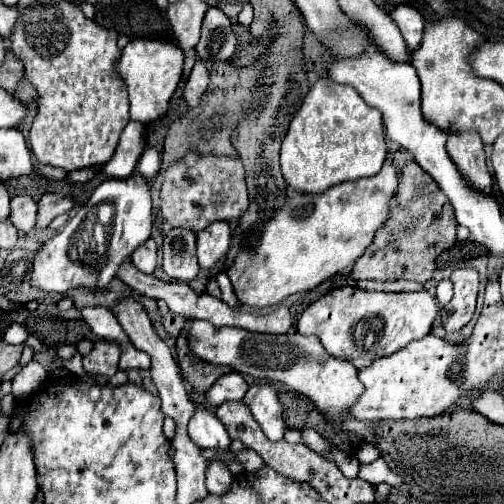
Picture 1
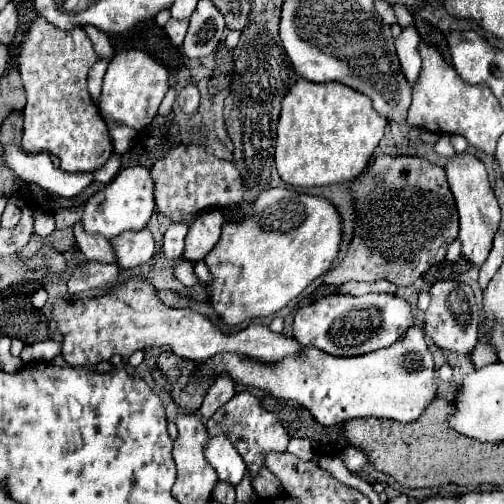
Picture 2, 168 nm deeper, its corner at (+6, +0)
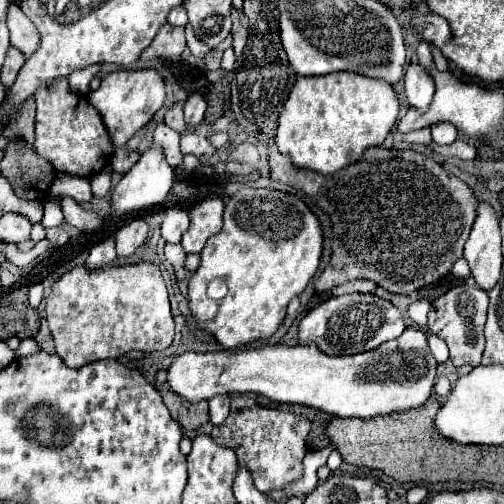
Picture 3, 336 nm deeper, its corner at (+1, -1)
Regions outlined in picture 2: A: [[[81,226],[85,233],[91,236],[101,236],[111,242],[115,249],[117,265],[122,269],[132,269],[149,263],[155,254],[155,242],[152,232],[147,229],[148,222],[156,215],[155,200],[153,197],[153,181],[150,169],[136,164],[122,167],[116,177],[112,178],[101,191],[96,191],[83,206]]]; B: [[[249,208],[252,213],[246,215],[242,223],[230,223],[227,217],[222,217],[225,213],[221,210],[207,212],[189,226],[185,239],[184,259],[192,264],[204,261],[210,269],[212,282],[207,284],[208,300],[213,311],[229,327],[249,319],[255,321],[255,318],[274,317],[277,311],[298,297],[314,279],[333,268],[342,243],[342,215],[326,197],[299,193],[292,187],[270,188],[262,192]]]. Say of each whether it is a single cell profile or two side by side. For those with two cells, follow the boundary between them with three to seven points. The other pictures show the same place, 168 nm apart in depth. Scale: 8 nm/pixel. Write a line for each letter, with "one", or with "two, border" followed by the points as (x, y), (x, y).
A: two, border (146, 228), (123, 232), (110, 241)
B: two, border (226, 219), (221, 227), (218, 240), (203, 260)

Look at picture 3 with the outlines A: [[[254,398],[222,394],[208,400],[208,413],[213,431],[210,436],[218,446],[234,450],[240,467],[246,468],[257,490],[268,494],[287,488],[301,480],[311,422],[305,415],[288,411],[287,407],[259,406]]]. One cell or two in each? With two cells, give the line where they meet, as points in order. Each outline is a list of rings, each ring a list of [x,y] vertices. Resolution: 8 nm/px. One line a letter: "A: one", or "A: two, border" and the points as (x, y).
A: two, border (232, 396), (229, 404), (229, 413), (221, 423), (213, 425)

